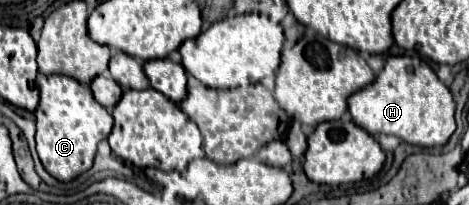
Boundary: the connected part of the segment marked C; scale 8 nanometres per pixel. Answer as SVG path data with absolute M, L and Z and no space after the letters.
M63 74L39 76L41 102L35 110L37 154L45 170L59 182L69 182L91 168L99 140L105 140L113 128L113 116L95 102L89 86Z

